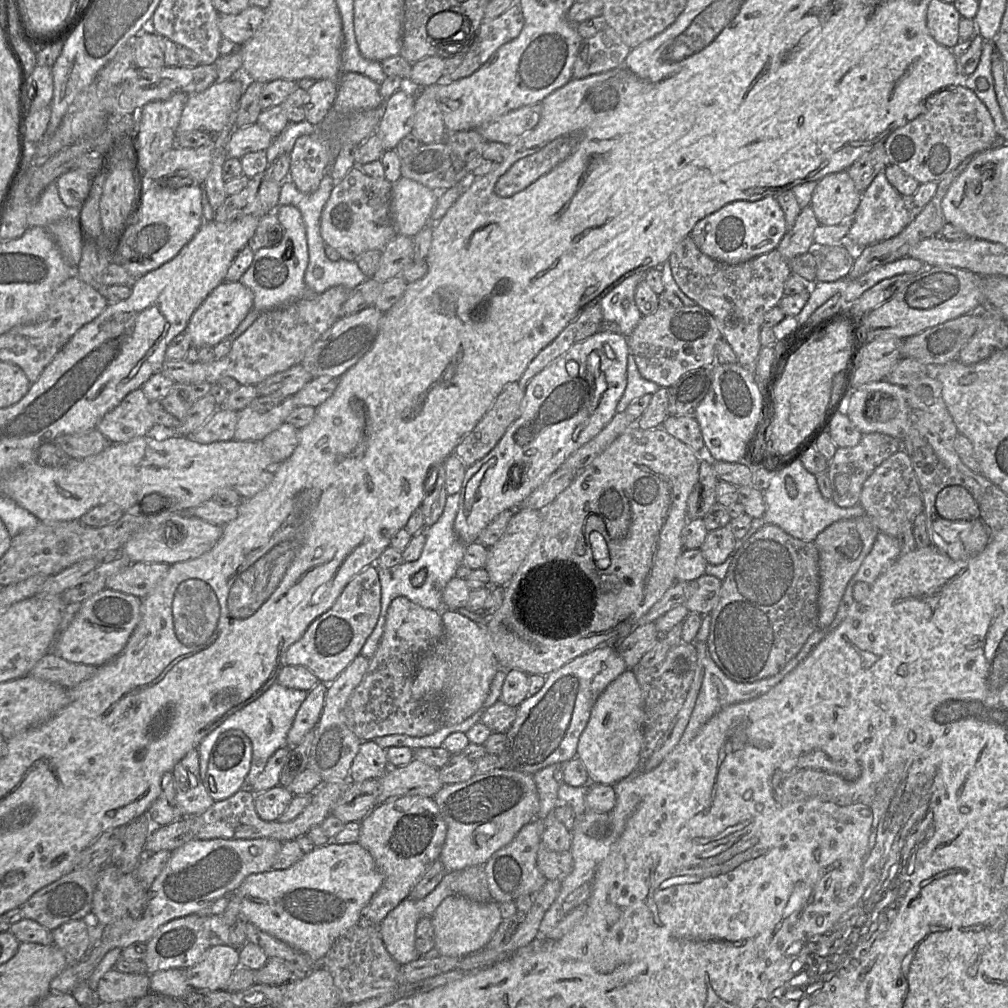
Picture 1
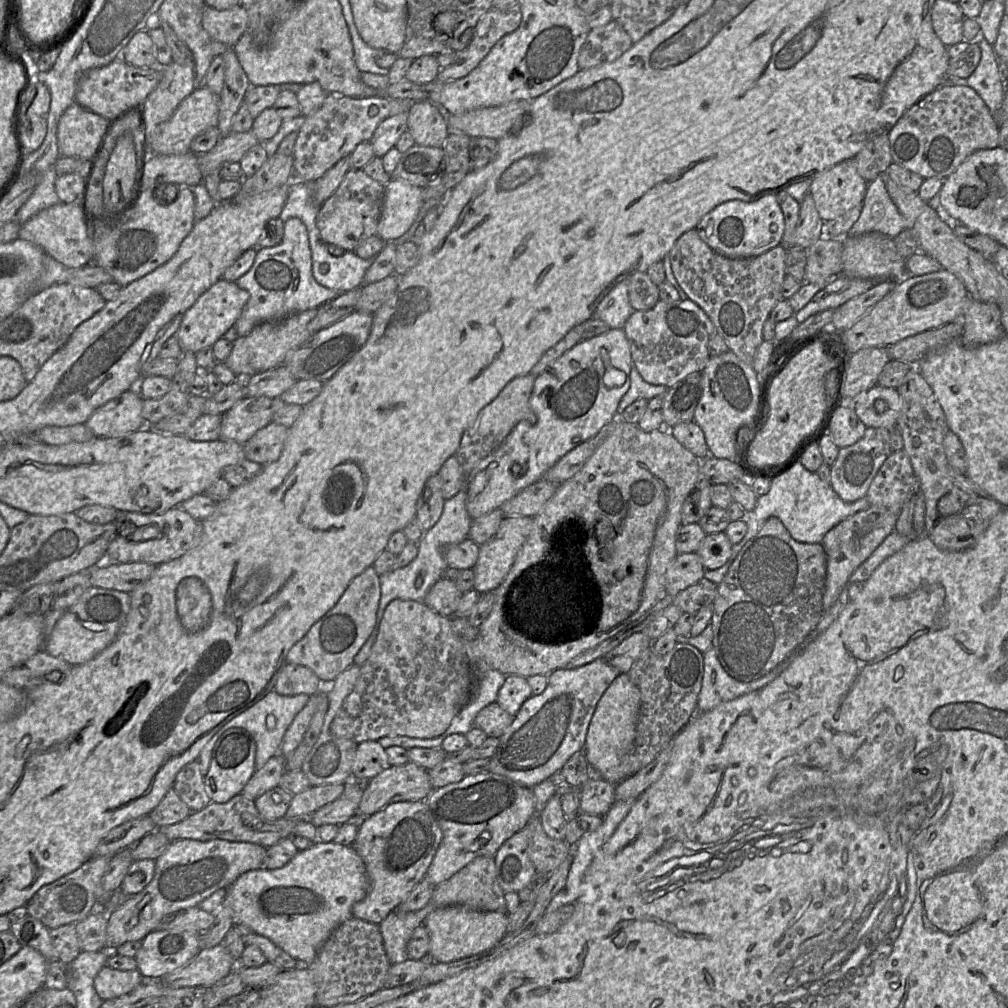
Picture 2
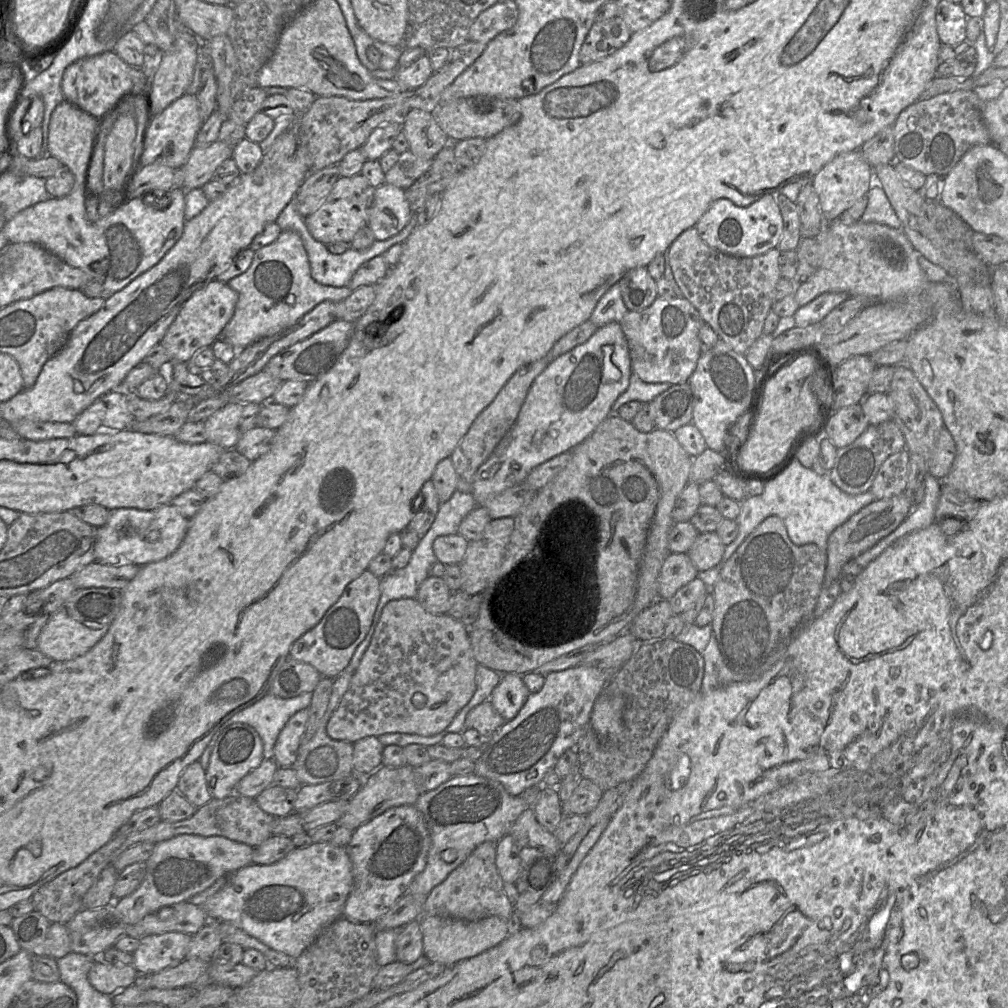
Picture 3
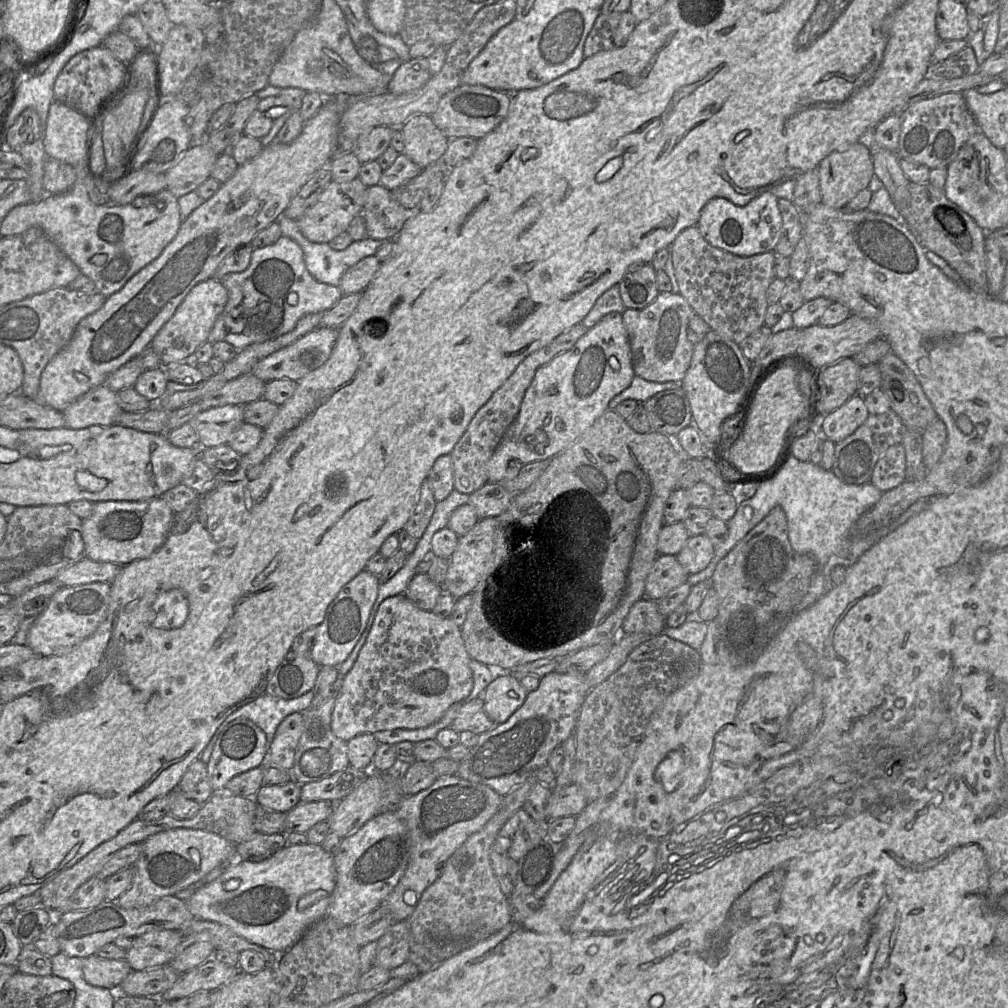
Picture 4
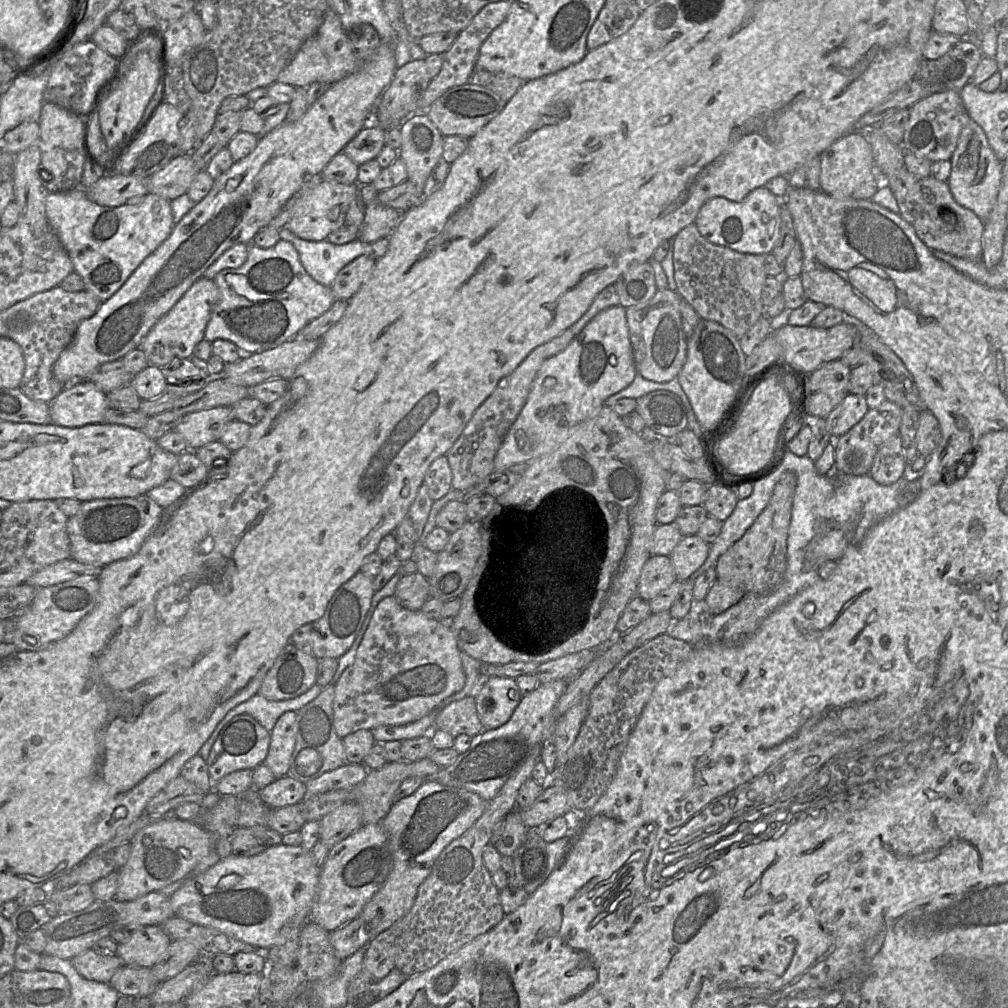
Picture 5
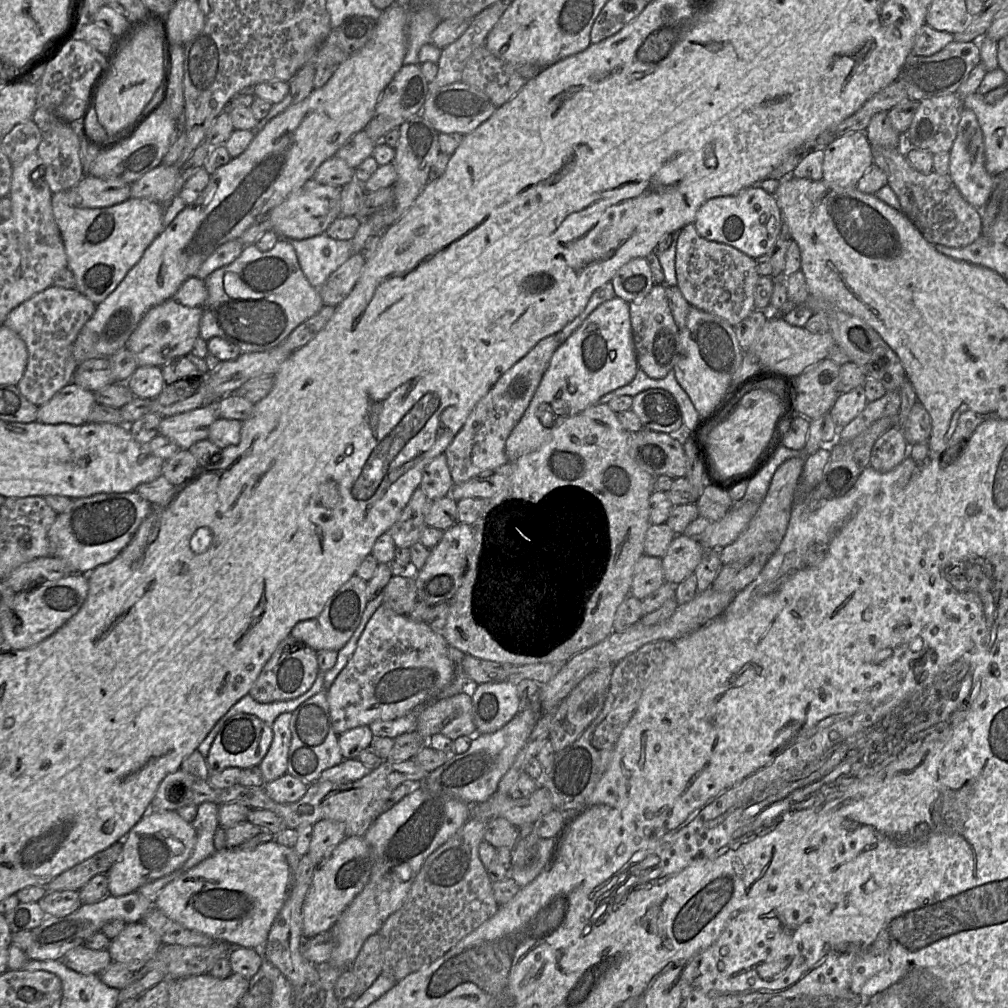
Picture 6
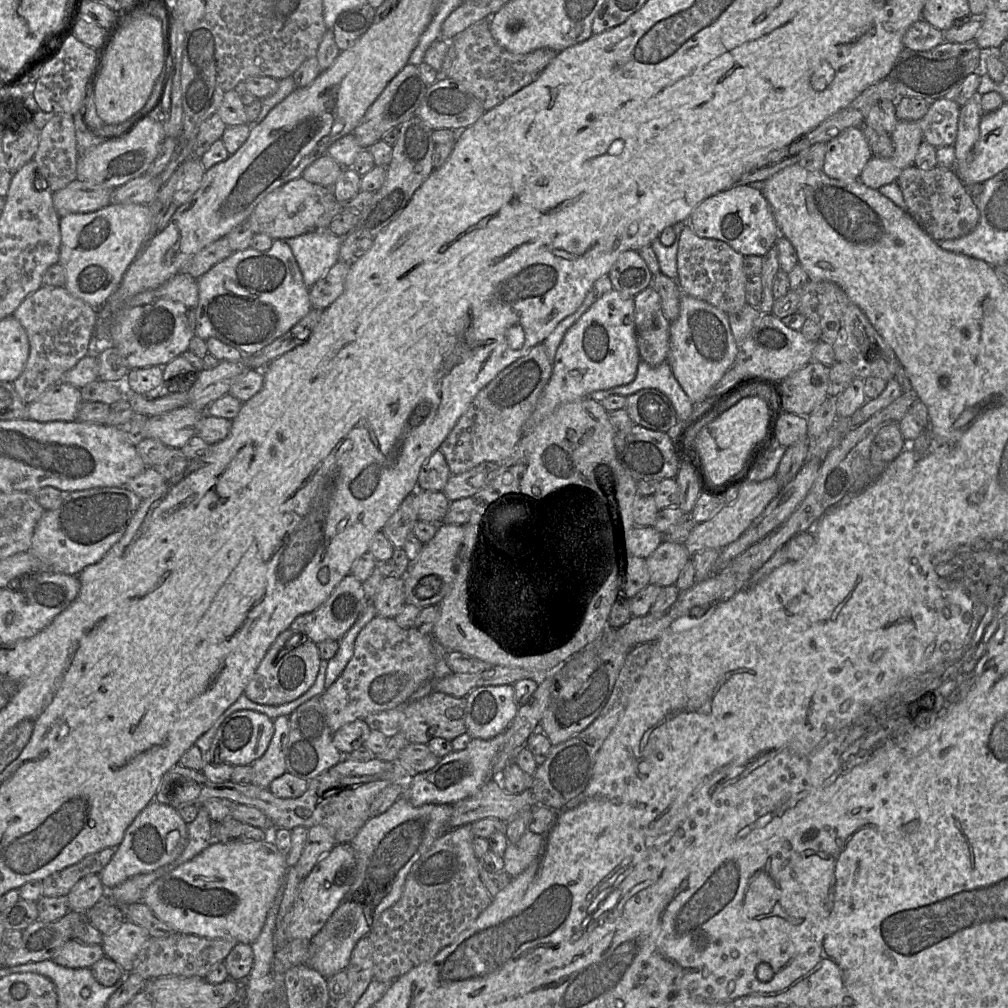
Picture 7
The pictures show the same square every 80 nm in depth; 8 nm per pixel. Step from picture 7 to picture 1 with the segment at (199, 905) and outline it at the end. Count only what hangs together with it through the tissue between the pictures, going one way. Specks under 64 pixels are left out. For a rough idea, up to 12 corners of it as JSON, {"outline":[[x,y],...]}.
{"outline":[[358,842],[249,875],[239,919],[318,961],[382,885]]}

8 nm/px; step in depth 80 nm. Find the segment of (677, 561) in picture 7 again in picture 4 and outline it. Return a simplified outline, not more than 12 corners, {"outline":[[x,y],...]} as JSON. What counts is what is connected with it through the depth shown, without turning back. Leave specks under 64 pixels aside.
{"outline":[[705,534],[691,535],[676,555],[689,574],[704,570],[715,554]]}

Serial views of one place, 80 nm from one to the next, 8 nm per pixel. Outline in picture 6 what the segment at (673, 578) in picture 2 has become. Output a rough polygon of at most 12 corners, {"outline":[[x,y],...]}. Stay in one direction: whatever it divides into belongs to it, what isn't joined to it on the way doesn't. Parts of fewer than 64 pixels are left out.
{"outline":[[642,555],[630,594],[642,601],[664,582],[662,558]]}

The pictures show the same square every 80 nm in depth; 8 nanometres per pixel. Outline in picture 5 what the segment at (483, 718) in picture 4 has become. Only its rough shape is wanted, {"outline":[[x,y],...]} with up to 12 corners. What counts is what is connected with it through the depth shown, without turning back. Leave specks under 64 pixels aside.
{"outline":[[475,697],[438,710],[435,729],[456,738],[484,730]]}

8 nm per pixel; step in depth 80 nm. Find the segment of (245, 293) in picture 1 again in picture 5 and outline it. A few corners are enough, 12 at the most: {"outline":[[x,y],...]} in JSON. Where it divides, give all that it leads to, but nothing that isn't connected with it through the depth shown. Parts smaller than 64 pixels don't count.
{"outline":[[201,277],[138,348],[169,367],[193,357],[219,299]]}

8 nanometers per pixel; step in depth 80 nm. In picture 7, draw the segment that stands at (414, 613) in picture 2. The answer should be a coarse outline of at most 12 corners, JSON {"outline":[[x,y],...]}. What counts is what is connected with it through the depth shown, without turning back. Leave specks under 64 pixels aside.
{"outline":[[376,615],[321,695],[332,733],[434,678],[432,635]]}

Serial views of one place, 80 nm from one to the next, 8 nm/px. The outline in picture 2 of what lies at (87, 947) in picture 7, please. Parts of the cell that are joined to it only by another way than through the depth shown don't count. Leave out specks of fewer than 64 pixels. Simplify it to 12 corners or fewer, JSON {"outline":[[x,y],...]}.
{"outline":[[104,966],[94,988],[105,1001],[126,995],[145,981],[138,970]]}

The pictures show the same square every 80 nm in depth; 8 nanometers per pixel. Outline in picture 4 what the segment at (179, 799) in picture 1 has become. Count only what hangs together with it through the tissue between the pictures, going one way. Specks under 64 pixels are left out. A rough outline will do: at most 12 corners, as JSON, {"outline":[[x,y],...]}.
{"outline":[[200,759],[176,790],[201,805],[216,793]]}

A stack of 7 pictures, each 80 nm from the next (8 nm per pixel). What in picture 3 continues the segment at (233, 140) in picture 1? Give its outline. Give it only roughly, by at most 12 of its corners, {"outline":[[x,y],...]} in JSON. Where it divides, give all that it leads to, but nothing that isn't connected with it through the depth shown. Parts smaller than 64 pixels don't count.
{"outline":[[216,140],[194,146],[181,167],[182,188],[201,188],[234,146]]}

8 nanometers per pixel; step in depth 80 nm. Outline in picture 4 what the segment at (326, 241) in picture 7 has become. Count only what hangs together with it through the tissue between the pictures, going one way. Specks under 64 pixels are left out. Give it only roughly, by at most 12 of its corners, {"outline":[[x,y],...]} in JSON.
{"outline":[[282,215],[282,236],[302,249],[307,270],[338,286],[342,275],[383,240],[365,238],[344,250],[309,241],[296,220]]}

